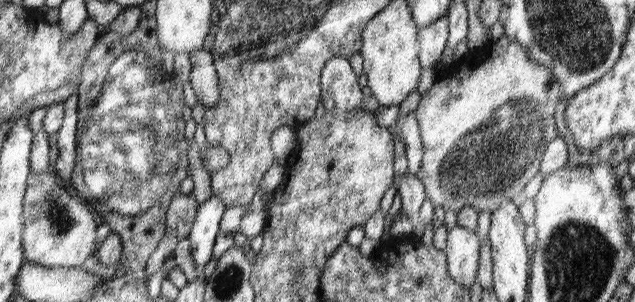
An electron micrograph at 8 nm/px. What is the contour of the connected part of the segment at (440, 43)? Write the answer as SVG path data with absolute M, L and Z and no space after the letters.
M445 16L434 21L426 27L420 26L418 30L418 42L420 42L420 64L422 68L431 68L437 65L444 56L449 38L449 20Z

